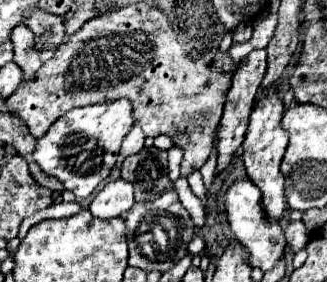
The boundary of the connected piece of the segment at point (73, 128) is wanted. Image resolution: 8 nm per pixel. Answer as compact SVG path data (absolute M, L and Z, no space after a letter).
M127 99L71 109L71 113L65 113L59 121L55 121L55 125L51 125L45 137L37 139L33 159L47 175L57 177L65 189L73 191L77 197L89 197L95 187L111 173L119 157L121 143L131 127L133 113L131 101Z

